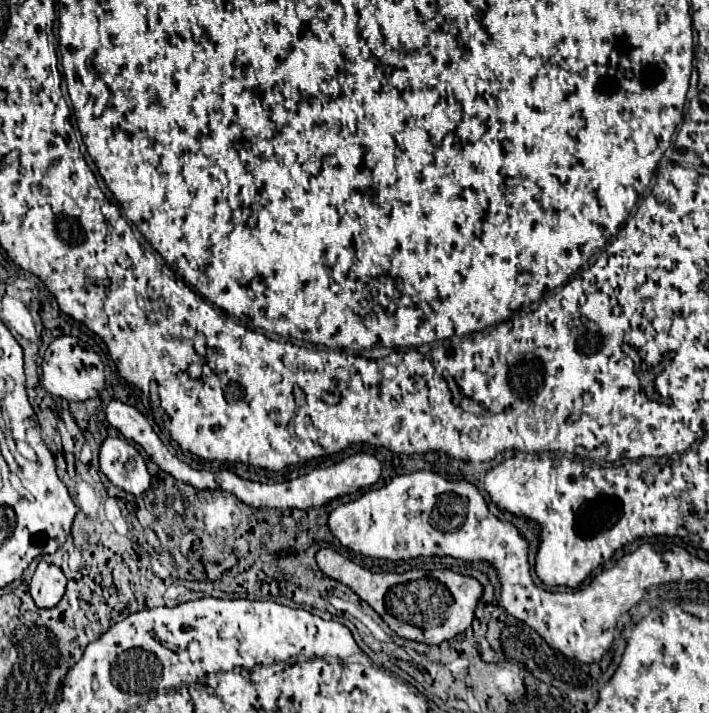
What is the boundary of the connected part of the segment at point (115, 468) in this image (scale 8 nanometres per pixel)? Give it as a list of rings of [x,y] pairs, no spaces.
[[[106,438],[100,446],[100,470],[124,492],[134,496],[150,488],[150,474],[142,454],[124,438]]]

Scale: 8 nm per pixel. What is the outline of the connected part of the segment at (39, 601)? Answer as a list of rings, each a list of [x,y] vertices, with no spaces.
[[[44,560],[36,566],[36,572],[30,580],[30,594],[38,608],[54,608],[66,590],[66,576],[64,572],[54,566],[46,564]]]

